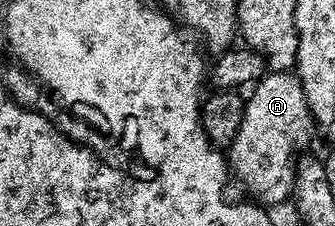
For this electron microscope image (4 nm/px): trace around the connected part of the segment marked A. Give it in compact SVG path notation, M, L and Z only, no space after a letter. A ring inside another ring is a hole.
M268 72L254 82L251 91L251 98L249 95L245 101L240 129L225 156L230 176L234 180L236 177L258 204L272 207L292 196L295 181L293 162L300 151L308 148L313 118L303 94L303 84L294 72Z

